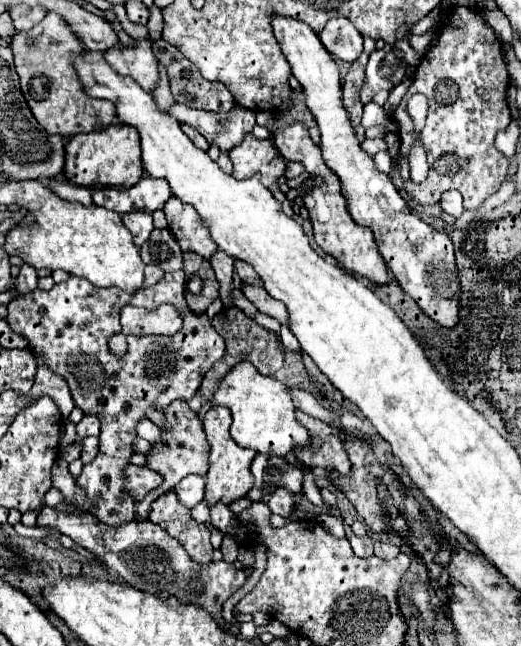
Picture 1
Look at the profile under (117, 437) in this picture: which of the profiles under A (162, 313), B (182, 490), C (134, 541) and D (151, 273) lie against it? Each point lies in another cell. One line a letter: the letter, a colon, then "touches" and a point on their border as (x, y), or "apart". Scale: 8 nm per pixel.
A: touches (151, 310)
B: apart
C: touches (109, 525)
D: touches (155, 283)

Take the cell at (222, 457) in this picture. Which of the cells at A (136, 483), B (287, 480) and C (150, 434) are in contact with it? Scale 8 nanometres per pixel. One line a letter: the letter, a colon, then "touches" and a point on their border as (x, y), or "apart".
A: apart
B: touches (252, 474)
C: apart

